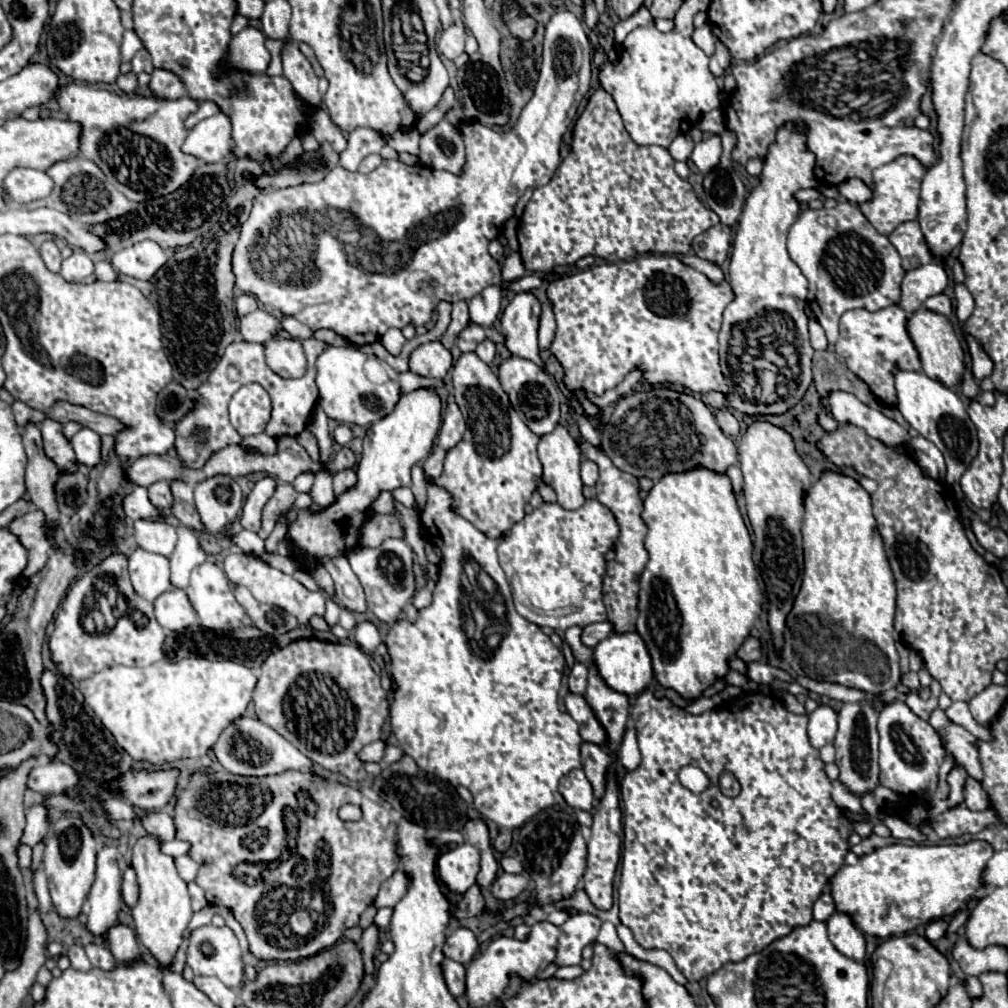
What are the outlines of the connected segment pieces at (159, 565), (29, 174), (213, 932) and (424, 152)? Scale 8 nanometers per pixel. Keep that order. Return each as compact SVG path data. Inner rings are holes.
M135 549L127 561L127 571L137 595L147 601L155 601L161 593L173 589L169 581L169 559L149 553L145 549Z
M17 167L5 177L3 187L15 203L29 203L47 197L53 189L53 181L45 171Z
M205 925L191 931L189 949L187 949L187 965L193 969L194 978L219 977L231 989L243 983L243 953L235 933L229 927Z
M449 121L437 123L425 135L421 135L419 159L433 169L443 169L459 175L465 165L465 145L457 127Z

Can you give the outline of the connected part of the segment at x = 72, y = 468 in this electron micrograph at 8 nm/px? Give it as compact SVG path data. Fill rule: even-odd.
M45 419L41 425L43 435L43 449L45 455L59 467L61 473L75 473L77 471L77 459L71 447L71 441L63 435L63 425L53 419Z

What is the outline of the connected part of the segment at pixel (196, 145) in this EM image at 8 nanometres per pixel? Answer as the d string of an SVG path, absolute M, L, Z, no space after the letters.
M219 111L213 117L199 121L183 143L183 151L195 155L207 163L225 161L233 149L231 139L231 119Z

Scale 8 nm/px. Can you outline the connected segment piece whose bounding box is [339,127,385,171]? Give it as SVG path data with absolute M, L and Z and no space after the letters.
M355 129L353 133L347 133L347 147L345 151L341 151L341 165L347 171L357 171L359 163L371 155L371 153L379 153L381 147L385 145L385 139L373 131L373 129Z

